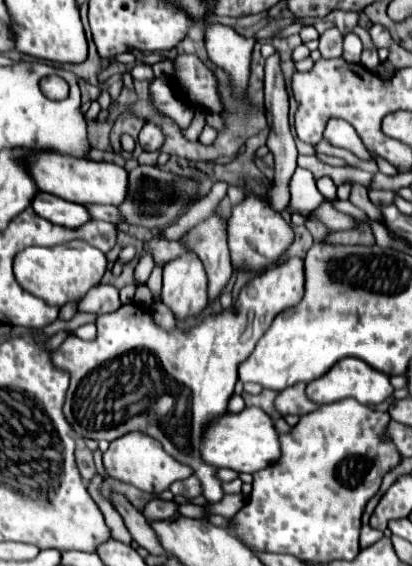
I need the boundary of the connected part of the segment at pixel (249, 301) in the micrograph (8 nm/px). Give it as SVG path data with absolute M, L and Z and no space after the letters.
M301 258L283 260L279 266L267 270L265 274L255 276L255 278L241 290L237 302L235 302L229 310L223 310L221 314L213 314L213 316L205 318L201 324L193 326L189 332L181 332L181 330L163 332L159 326L155 326L149 310L147 310L145 306L139 306L139 304L125 304L125 306L121 306L121 308L119 308L117 312L113 312L113 314L103 314L103 316L99 316L97 322L95 322L95 324L97 324L97 338L95 338L93 342L85 342L85 340L77 338L77 336L69 336L69 338L51 354L51 364L55 364L55 368L65 370L65 372L71 376L71 384L69 384L69 390L67 390L67 396L65 396L65 406L63 406L63 414L65 414L67 422L71 424L71 428L73 428L79 436L83 436L83 438L93 438L93 440L101 440L101 438L103 438L103 440L109 440L109 442L111 442L111 440L115 440L115 438L119 438L119 436L123 436L123 434L127 434L127 432L133 432L133 430L143 430L143 432L147 432L149 436L153 436L155 440L161 442L161 446L163 446L163 450L165 450L167 454L171 454L175 460L179 460L181 464L187 464L187 466L191 466L191 468L195 470L195 476L197 476L197 478L201 480L201 484L203 484L203 496L207 498L207 502L211 502L211 504L213 504L213 502L219 502L219 500L223 498L223 490L221 490L221 482L215 478L217 468L205 464L203 458L201 458L201 452L199 452L203 428L205 428L205 424L207 424L211 418L227 412L227 402L229 402L229 398L233 396L233 388L235 388L235 382L237 382L237 368L239 368L239 364L243 364L243 360L247 360L247 356L251 356L251 352L255 350L255 344L261 340L263 332L267 332L267 328L271 326L271 320L273 320L279 312L283 312L285 308L295 306L295 304L303 298L303 280L305 280L305 276L303 276L303 260L301 260Z

